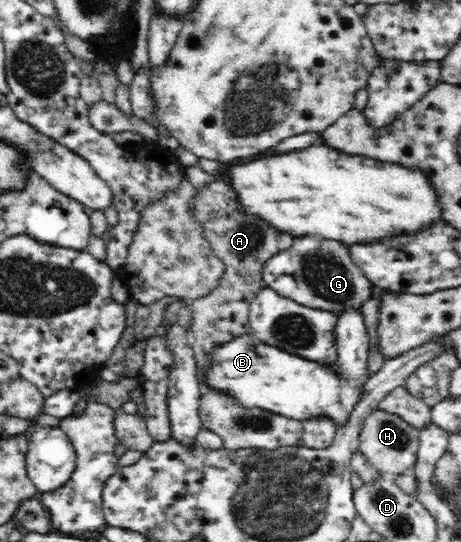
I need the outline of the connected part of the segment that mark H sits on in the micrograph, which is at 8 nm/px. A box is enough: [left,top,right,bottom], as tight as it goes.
[358,408,419,476]

